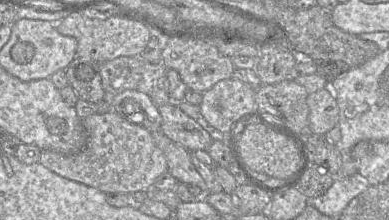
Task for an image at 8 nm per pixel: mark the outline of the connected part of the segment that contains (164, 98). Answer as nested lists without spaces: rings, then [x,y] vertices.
[[[139,55],[136,56],[121,56],[102,62],[100,68],[102,86],[105,92],[117,95],[125,90],[137,90],[147,94],[152,101],[157,105],[170,104],[170,96],[168,92],[168,81],[165,77],[167,67],[163,63],[150,63]]]

